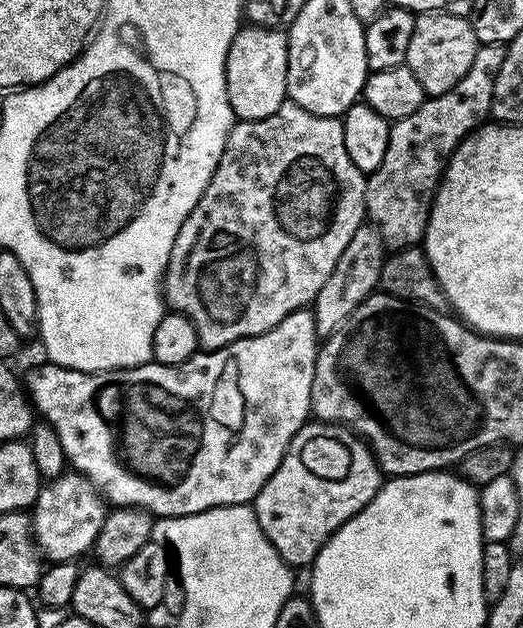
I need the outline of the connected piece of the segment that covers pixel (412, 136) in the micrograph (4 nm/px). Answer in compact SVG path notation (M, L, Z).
M480 44L475 53L475 61L471 61L471 69L467 69L467 73L455 86L447 89L447 93L426 98L425 102L419 105L419 109L415 109L415 113L396 120L390 126L387 153L383 153L383 165L372 171L365 185L365 213L368 222L381 235L381 241L386 248L404 249L424 240L431 203L428 198L421 199L421 195L428 196L436 192L445 165L453 156L454 149L490 118L495 77L499 77L499 69L503 69L504 56L505 47L502 44Z

